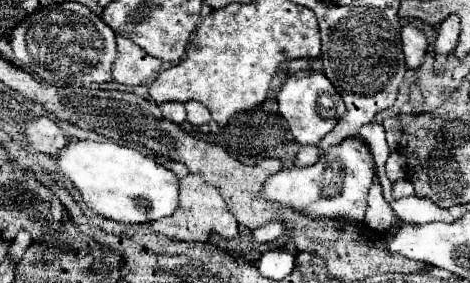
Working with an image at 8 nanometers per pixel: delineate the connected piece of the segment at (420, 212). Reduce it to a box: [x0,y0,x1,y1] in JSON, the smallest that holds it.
[389,197,453,223]

